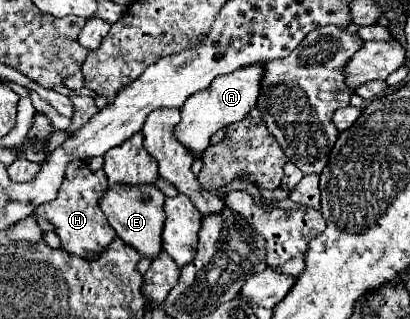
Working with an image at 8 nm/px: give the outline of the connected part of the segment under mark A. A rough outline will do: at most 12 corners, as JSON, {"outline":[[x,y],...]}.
{"outline":[[264,63],[216,77],[188,97],[178,141],[204,151],[260,95]]}

